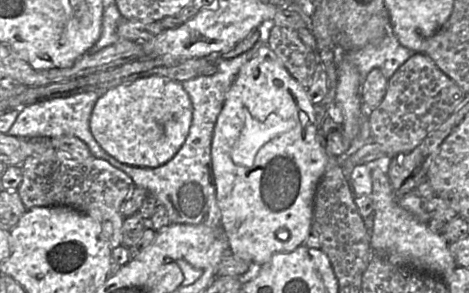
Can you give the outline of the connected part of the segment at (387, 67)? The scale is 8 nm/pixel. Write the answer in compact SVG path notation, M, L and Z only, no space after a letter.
M389 31L379 44L367 44L357 51L346 52L344 56L356 66L362 86L372 69L379 68L389 79L414 54L415 51L404 47L394 32Z

